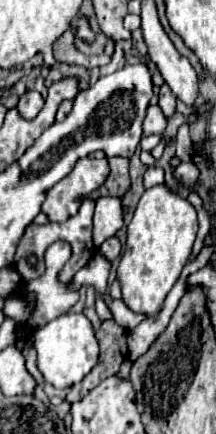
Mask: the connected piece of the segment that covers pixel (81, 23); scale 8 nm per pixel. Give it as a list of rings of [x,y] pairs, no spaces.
[[[78,16],[78,18],[72,22],[72,26],[76,26],[76,32],[78,32],[78,36],[80,36],[82,40],[86,40],[86,42],[92,42],[92,38],[94,38],[94,32],[90,30],[90,26],[88,26],[86,18]]]

